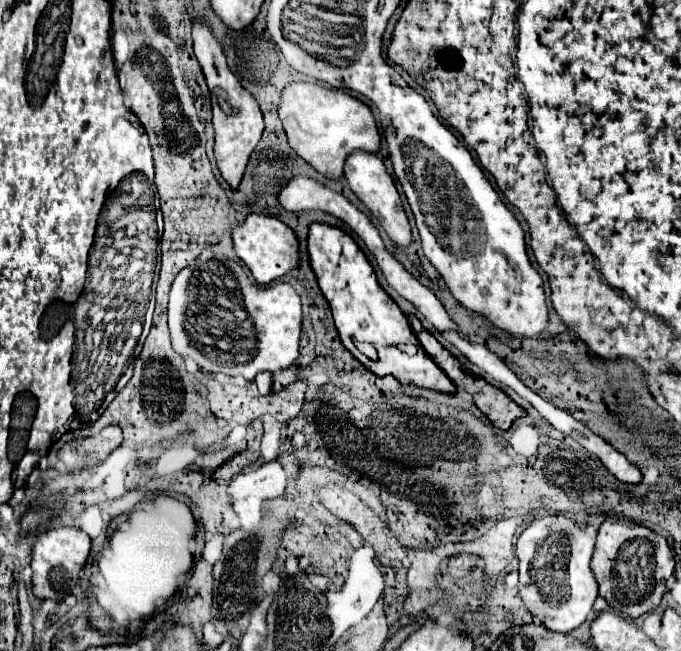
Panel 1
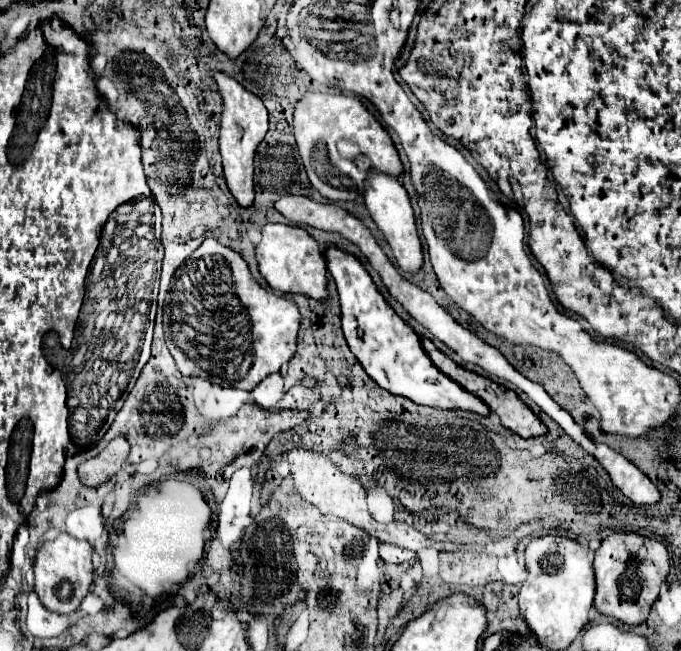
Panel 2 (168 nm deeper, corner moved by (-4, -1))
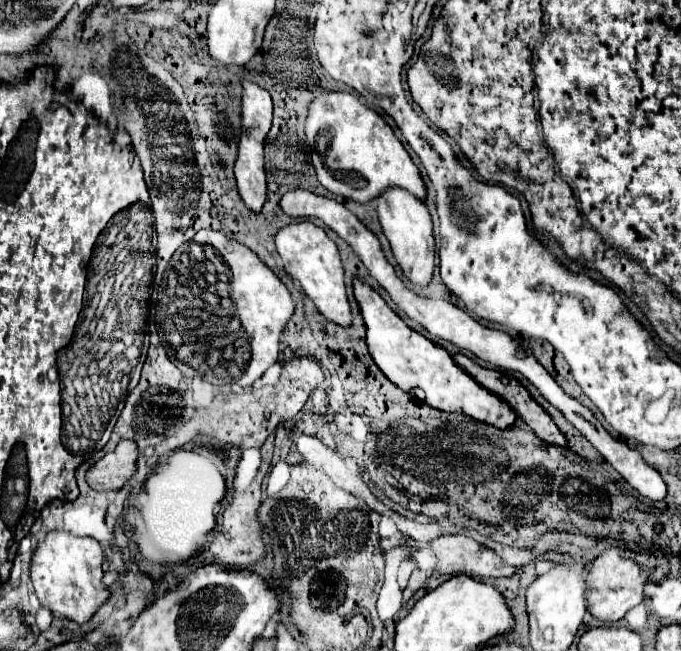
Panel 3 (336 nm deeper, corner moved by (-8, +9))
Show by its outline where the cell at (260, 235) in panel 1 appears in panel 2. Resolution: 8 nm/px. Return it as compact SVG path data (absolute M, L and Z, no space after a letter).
M267 223L261 231L261 241L255 249L261 277L271 289L281 293L303 293L313 299L327 299L327 267L317 241L301 227Z

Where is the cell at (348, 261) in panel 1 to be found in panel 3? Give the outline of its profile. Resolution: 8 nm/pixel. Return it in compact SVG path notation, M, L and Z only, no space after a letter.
M363 279L353 281L353 291L367 325L369 353L389 381L439 411L463 413L499 429L509 429L517 425L517 413L511 409L509 403L473 381L473 377L469 377L461 367L455 365L453 357L443 347L409 329L405 321Z

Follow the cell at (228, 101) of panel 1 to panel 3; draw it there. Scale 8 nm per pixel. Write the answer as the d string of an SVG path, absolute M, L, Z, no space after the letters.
M243 81L243 103L241 103L241 117L243 117L243 135L239 141L239 157L235 163L235 179L237 179L237 189L245 205L259 213L265 199L267 199L267 181L265 181L265 155L263 155L263 145L265 137L271 129L271 117L273 117L273 103L269 91L261 89L255 83L245 83Z

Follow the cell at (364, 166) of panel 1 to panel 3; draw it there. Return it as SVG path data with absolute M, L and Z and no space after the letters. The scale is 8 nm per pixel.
M391 187L381 197L377 197L377 213L379 213L383 233L389 239L391 251L405 279L417 287L427 287L433 279L433 269L435 269L435 239L433 239L431 215L425 203L415 199L405 189Z

